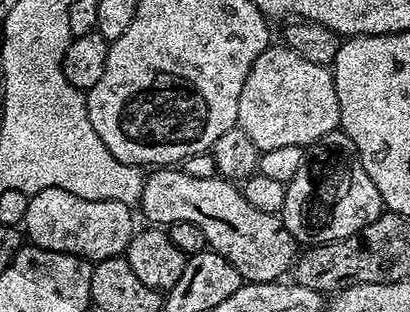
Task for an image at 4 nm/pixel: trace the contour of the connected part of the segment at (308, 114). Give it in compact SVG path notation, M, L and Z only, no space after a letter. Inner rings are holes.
M276 46L267 47L263 50L263 54L259 54L259 58L255 58L255 62L247 74L247 82L243 82L243 94L239 94L239 114L237 115L236 127L241 128L243 134L247 134L247 138L251 138L251 142L255 142L258 153L275 150L279 146L299 146L306 149L309 145L322 140L327 134L338 131L340 122L341 107L339 106L339 94L335 90L332 71L326 65L307 62L307 58L303 58L300 54L295 54L295 50L284 46L278 46L278 48Z

